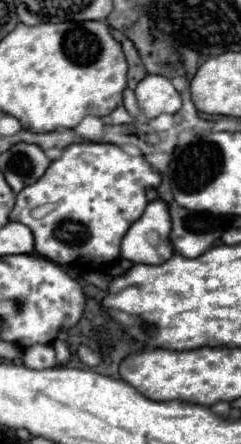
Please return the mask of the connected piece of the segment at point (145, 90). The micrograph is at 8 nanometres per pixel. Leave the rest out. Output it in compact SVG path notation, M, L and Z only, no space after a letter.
M148 74L136 86L136 100L146 118L156 118L160 114L176 114L182 106L178 90L172 86L170 78Z

